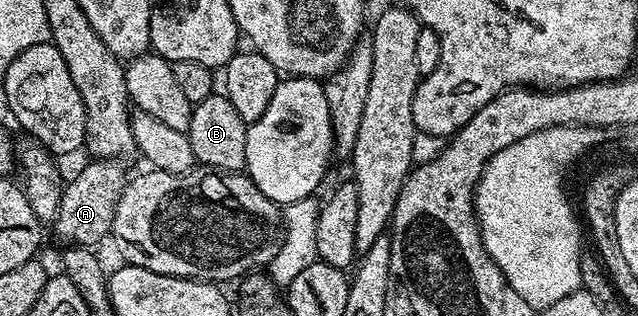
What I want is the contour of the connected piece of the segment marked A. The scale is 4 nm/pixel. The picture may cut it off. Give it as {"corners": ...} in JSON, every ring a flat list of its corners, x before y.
{"corners":[[94,159,88,162,89,164,70,183,66,183,53,230,63,244,93,248,112,233,115,206,129,178,128,175,125,176,120,161]]}

